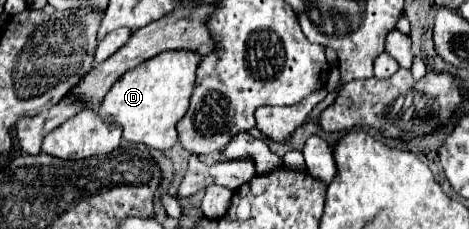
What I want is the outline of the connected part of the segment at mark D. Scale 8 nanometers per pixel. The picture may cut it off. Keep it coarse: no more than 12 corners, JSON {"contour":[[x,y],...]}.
{"contour":[[165,50],[111,86],[99,116],[123,140],[179,140],[201,54]]}

